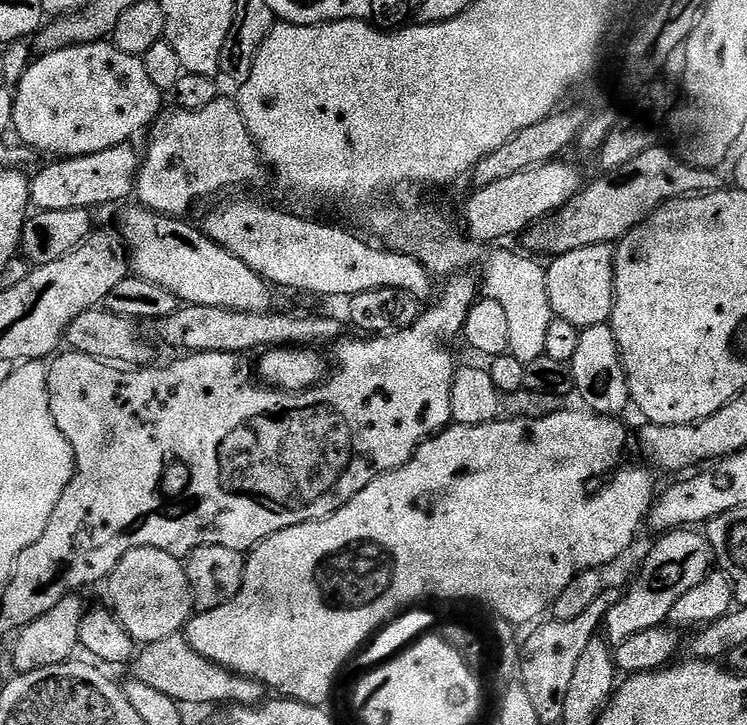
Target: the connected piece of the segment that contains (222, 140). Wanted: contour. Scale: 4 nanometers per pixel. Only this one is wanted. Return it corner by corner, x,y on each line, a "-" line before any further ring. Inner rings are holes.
218,98
206,106
206,110
188,112
177,107
176,112
168,112
151,125
152,137
148,140
148,153
145,151
136,181
135,199
144,203
143,207
157,216
188,218
188,215
207,217
213,211
212,199
228,192
231,188
252,188
266,173
266,165
259,148
248,133
246,122
240,113
240,105
235,99

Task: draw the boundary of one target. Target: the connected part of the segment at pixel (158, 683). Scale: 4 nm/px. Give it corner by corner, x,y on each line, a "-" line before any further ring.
184,634
143,645
135,653
135,664
135,679
141,680
146,686
154,686
154,690
174,698
184,706
187,704
256,706
265,699
266,688
261,681
251,676
242,676
239,672
232,672
220,664
207,660
198,650
190,646
187,635

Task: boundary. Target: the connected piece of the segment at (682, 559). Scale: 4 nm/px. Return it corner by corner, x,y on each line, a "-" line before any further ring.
673,530
661,535
660,540
648,552
632,589
623,593
622,598
615,606
609,608
608,617
602,625
607,639
613,645
619,646
626,642
636,632
659,628
671,617
674,602
686,594
686,590
694,590
702,578
706,578
713,571
714,553
707,535
700,536
696,530

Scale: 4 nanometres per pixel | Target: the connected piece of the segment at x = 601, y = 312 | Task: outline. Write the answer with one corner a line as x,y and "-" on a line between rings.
599,244
555,257
547,265
548,293
555,319
570,322
578,329
608,324
616,301
616,254
613,245

